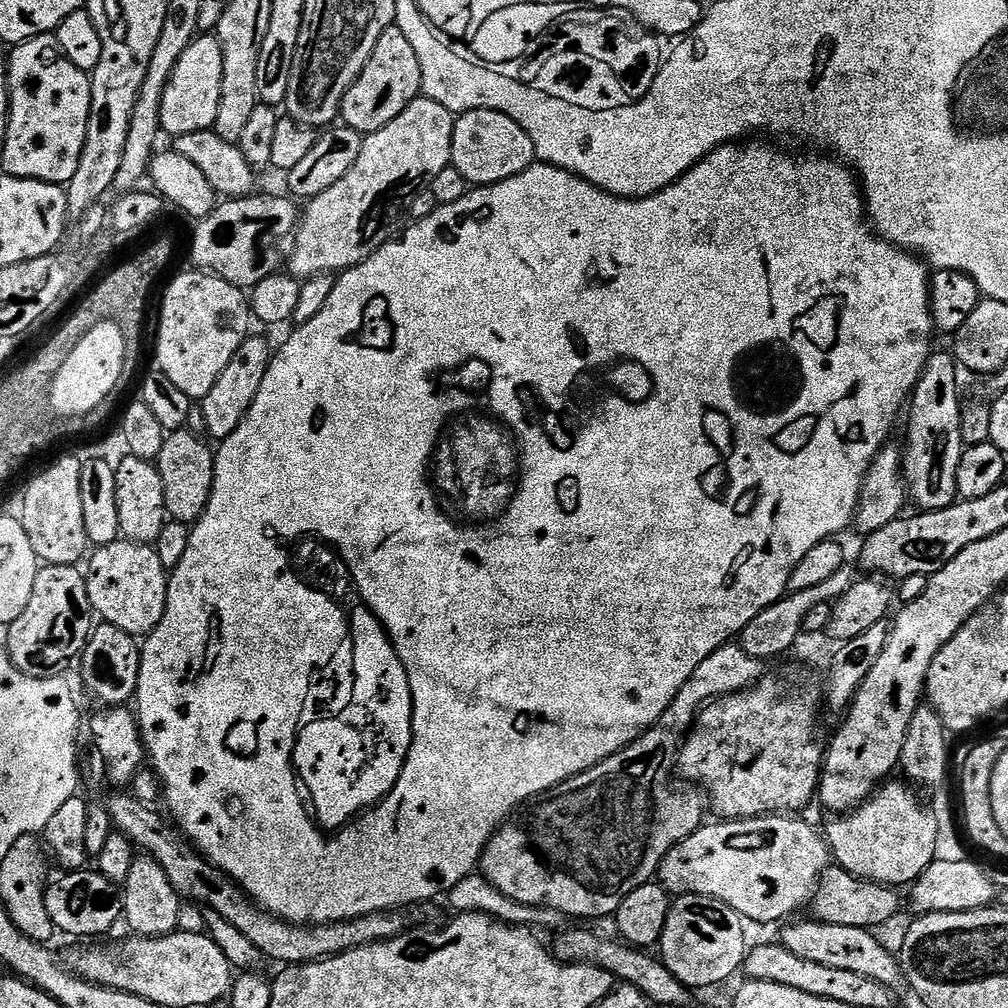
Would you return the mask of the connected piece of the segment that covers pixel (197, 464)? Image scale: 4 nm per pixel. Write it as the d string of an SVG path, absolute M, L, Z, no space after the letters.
M187 430L165 435L162 454L154 462L162 474L162 486L166 494L165 513L171 519L193 525L206 510L214 482L216 458L213 449L204 445L201 437Z

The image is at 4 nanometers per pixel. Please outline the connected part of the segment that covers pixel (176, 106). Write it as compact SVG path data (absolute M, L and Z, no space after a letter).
M200 34L178 58L172 76L160 97L160 127L172 138L191 132L206 132L218 118L222 90L222 46L212 34Z

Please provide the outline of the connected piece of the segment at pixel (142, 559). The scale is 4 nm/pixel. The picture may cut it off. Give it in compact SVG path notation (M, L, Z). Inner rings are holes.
M121 538L99 545L87 564L88 593L93 613L103 623L126 630L126 634L147 638L162 622L168 593L169 573L162 566L162 558L158 558L155 547Z

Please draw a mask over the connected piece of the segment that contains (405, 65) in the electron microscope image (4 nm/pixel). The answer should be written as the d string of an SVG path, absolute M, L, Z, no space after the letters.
M393 26L378 38L370 62L350 90L346 90L344 101L340 104L340 116L343 123L355 132L377 132L382 130L382 126L394 122L394 118L398 118L410 102L417 100L421 92L422 66L418 66L418 54L414 54L414 46L410 46L406 34Z

